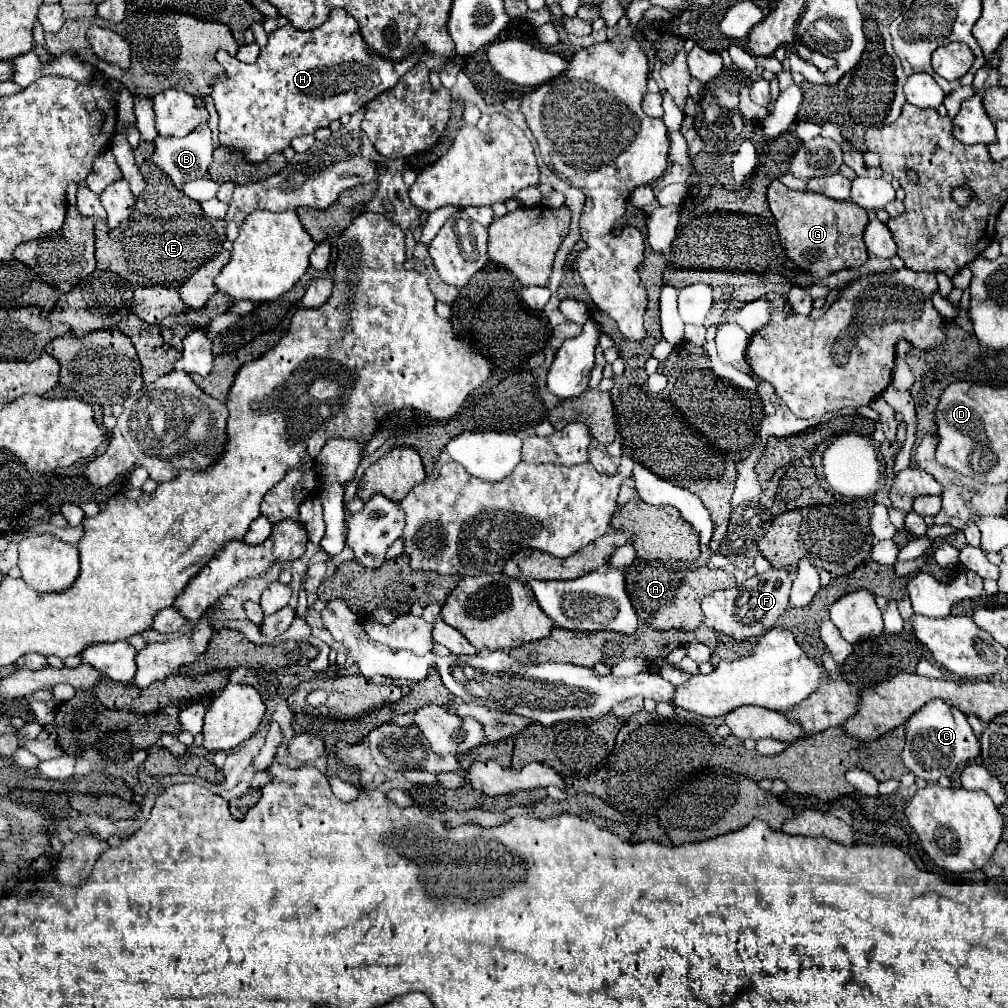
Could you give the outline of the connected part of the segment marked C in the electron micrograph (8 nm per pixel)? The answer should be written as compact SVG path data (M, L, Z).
M940 700L924 704L906 724L906 746L902 750L902 764L918 778L938 782L940 776L952 776L956 768L970 764L980 754L980 742L974 736L966 716Z

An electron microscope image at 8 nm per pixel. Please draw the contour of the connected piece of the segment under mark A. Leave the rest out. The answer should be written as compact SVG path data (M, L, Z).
M636 560L628 572L628 592L632 598L632 604L640 616L642 622L656 630L670 630L670 628L682 628L682 630L696 630L702 620L702 608L700 600L706 594L692 594L692 578L676 578L676 566L674 562L656 562L648 564L644 560Z

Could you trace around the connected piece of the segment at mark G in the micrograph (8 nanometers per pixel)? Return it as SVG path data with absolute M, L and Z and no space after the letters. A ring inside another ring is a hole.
M774 180L768 186L768 206L772 210L772 214L776 216L776 228L780 234L780 242L784 242L784 254L794 260L804 272L810 272L818 278L826 278L842 268L854 268L854 266L862 266L868 260L868 252L866 252L866 244L862 240L864 230L868 226L868 212L856 203L850 201L836 202L830 200L822 194L814 194L814 192L796 192L786 188L780 180Z

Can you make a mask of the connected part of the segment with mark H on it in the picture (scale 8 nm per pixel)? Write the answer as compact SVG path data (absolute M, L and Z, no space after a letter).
M342 8L330 10L328 20L322 26L306 32L294 28L292 24L276 28L254 64L244 64L220 50L216 60L224 66L224 76L216 80L210 94L220 114L220 144L240 150L250 162L264 162L270 154L288 148L292 138L314 134L318 128L328 126L342 114L354 114L380 92L396 86L396 82L418 62L420 56L422 54L414 54L412 58L398 62L388 58L382 60L374 50L368 50L364 38L360 38L358 22Z

